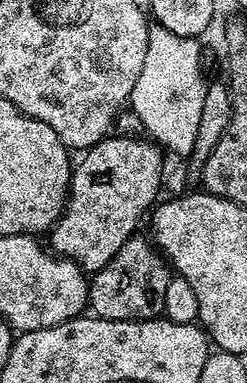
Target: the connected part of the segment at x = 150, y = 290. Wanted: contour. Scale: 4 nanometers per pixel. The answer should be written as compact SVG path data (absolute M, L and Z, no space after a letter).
M137 233L132 238L126 241L126 245L122 245L122 249L118 249L118 253L114 257L114 261L110 261L110 265L106 265L101 271L95 272L91 276L88 285L88 307L90 308L91 314L97 319L154 319L165 314L164 306L168 303L168 271L170 275L170 267L166 262L163 255L160 254L159 250L154 246L151 238L143 239L143 234Z

